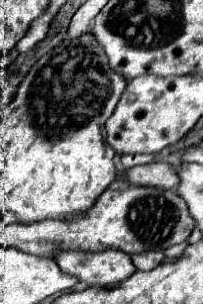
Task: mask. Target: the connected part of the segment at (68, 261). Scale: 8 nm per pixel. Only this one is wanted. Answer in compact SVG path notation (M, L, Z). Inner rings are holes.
M110 250L110 252L58 252L56 264L64 274L78 278L84 286L98 286L98 288L114 288L128 280L136 268L124 252Z

